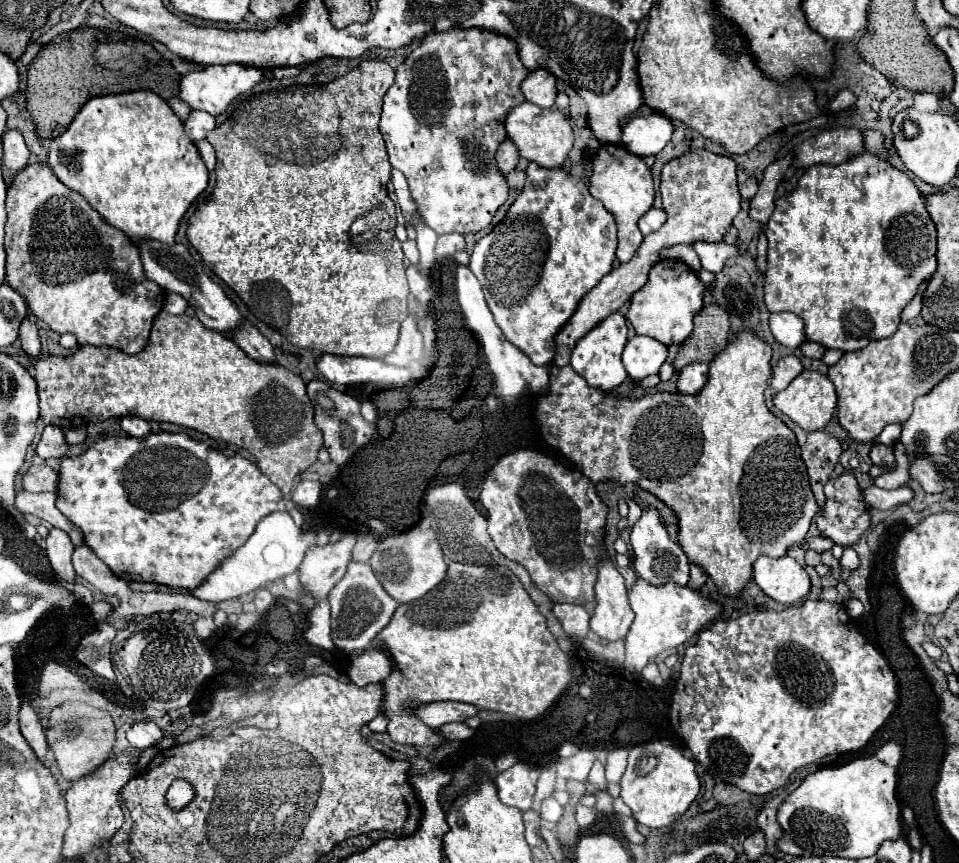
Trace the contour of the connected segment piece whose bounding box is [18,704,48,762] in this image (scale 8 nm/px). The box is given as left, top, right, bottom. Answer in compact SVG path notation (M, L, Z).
M22 704L18 718L20 718L20 732L22 732L22 736L26 738L26 742L30 744L30 748L36 752L36 756L38 756L42 762L46 762L48 744L46 744L44 730L42 730L42 724L40 724L36 712L34 712L30 706Z

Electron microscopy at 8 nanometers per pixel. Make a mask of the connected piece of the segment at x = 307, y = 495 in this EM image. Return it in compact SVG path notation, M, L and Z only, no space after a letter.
M302 480L292 492L292 502L300 508L314 508L320 502L320 482Z

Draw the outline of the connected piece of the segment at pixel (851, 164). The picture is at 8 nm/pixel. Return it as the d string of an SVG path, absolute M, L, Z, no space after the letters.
M862 154L856 156L840 166L810 166L804 176L800 178L794 192L782 196L776 200L776 210L772 212L766 228L764 228L766 240L768 240L768 266L766 266L766 284L764 284L764 300L770 312L792 312L804 320L804 334L808 340L822 344L824 348L836 348L842 352L852 352L864 348L872 340L888 338L896 332L900 324L902 310L910 304L914 298L918 286L928 280L936 272L936 226L926 212L924 198L916 184L898 168L890 166L886 160L874 156L874 154Z

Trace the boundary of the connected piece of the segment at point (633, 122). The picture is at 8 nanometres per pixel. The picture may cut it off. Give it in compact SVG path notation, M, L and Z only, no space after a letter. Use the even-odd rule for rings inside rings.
M662 114L634 116L622 126L620 144L636 156L658 154L672 136L672 124Z

